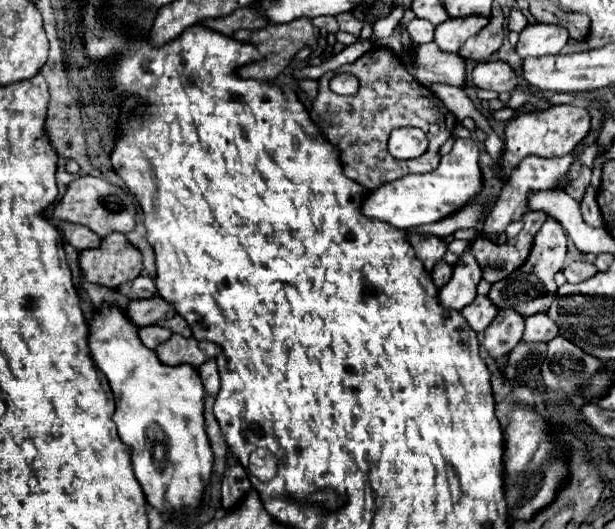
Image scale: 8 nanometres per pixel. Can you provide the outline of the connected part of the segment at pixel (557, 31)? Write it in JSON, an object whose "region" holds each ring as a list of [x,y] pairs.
{"region":[[[535,22],[519,34],[519,42],[517,42],[515,50],[523,58],[559,54],[561,48],[567,44],[567,40],[569,40],[567,28],[563,28],[559,24]]]}

